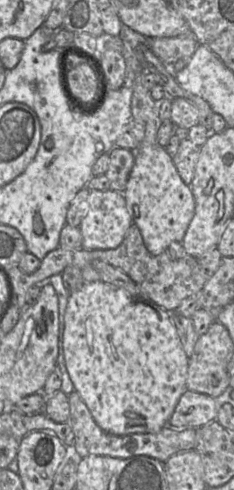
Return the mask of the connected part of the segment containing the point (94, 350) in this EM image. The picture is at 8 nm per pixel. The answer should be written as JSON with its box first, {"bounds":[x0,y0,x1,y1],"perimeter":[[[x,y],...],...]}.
{"bounds":[61,281,189,435],"perimeter":[[[102,281],[85,283],[79,290],[70,293],[63,318],[61,344],[64,362],[75,391],[87,405],[93,419],[105,432],[113,435],[135,433],[156,433],[168,425],[180,397],[187,391],[186,379],[189,357],[185,353],[176,328],[171,320],[170,312],[141,295],[133,295],[129,291]]]}

